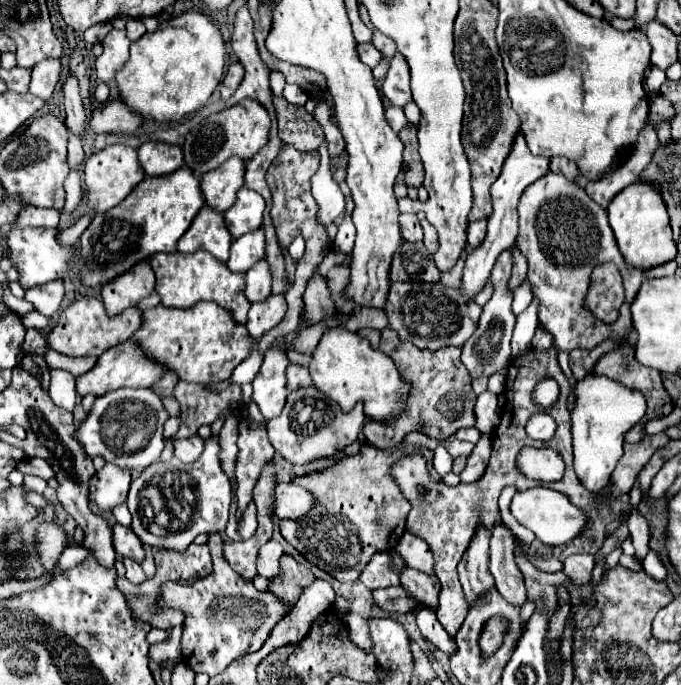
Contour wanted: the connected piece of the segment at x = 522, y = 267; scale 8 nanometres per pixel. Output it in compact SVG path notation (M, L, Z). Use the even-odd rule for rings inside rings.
M512 247L510 253L512 253L512 277L510 277L508 287L514 289L514 287L518 287L518 285L526 279L526 269L528 269L528 265L526 265L524 255L520 253L520 249Z

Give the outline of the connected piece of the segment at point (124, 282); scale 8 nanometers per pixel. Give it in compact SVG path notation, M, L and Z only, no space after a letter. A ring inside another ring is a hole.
M148 259L148 261L138 261L132 269L128 269L128 273L116 277L116 281L102 285L100 295L108 309L108 315L116 315L132 305L138 305L140 299L148 297L154 291L154 285L156 277Z

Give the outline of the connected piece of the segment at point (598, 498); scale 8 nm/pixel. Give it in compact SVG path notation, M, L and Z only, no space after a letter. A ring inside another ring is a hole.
M550 347L546 351L538 351L538 349L530 349L528 353L514 357L512 365L508 369L508 377L506 377L506 407L504 407L504 415L502 421L494 433L494 451L490 457L490 463L486 467L486 473L480 481L472 483L472 485L456 485L455 487L446 486L442 481L434 482L431 480L426 467L426 459L422 455L412 455L412 457L404 457L400 459L394 467L392 467L392 475L396 479L396 483L400 485L404 496L412 503L412 509L408 513L408 533L424 539L432 553L434 553L434 569L436 569L436 577L442 585L440 589L440 603L438 603L438 621L442 623L442 627L454 637L456 631L460 629L462 621L464 621L468 607L466 601L462 597L462 587L456 575L456 565L462 559L464 551L468 549L472 537L476 535L476 529L480 525L484 525L488 529L488 533L492 533L492 521L496 521L496 517L500 517L500 509L498 509L498 497L502 493L502 489L506 485L514 485L516 491L526 491L530 487L542 485L542 483L522 483L522 475L516 471L514 467L514 457L518 453L520 447L524 445L532 445L532 447L552 447L554 451L558 451L564 461L566 461L566 473L564 477L558 481L558 491L566 493L572 501L578 501L580 507L598 507L604 499L602 493L592 493L588 489L584 489L584 485L580 485L580 479L574 473L574 465L572 465L572 435L570 435L570 413L566 409L566 401L570 395L570 383L568 377L564 375L562 367L558 365L558 349ZM542 377L554 377L560 385L560 399L554 407L550 407L550 415L554 417L558 429L556 435L550 441L534 441L532 437L528 437L528 433L524 431L526 419L538 411L538 405L532 403L532 389L534 385L542 379ZM418 485L424 487L424 493L418 491Z

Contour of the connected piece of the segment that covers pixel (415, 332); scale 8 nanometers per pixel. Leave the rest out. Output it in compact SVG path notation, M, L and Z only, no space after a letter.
M390 283L384 311L400 339L432 351L438 349L438 345L462 345L474 333L482 307L442 283Z

